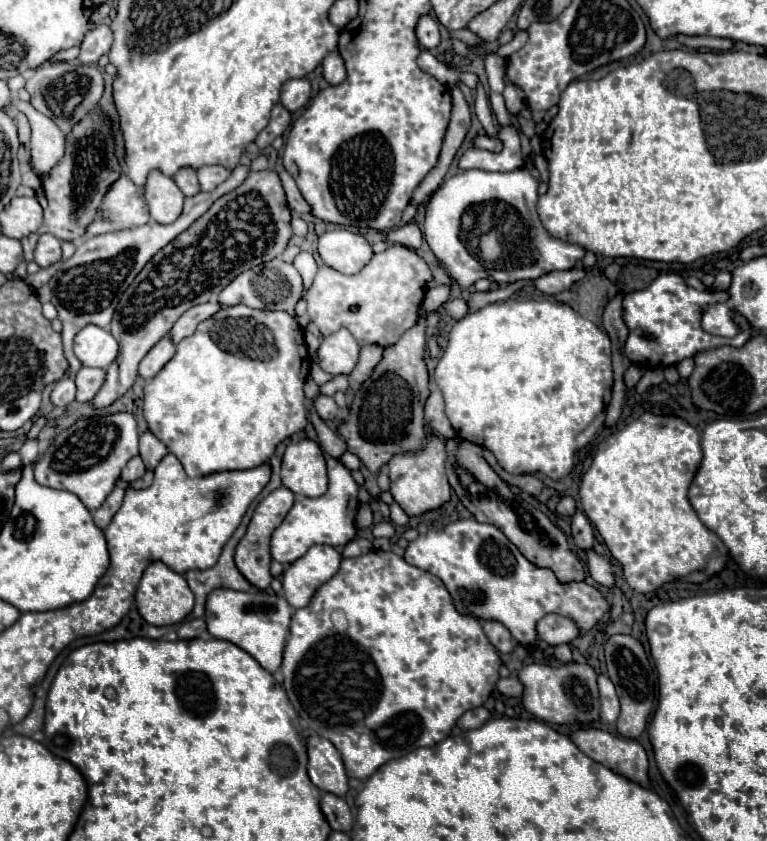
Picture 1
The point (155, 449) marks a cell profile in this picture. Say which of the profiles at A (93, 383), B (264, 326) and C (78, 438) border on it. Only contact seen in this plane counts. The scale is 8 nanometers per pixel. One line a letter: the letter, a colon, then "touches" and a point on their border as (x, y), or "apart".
A: apart
B: touches (159, 440)
C: touches (138, 444)

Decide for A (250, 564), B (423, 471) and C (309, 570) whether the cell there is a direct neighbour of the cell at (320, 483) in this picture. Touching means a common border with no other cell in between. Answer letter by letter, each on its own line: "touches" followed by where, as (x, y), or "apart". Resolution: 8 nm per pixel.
A: touches (289, 489)
B: apart
C: apart

